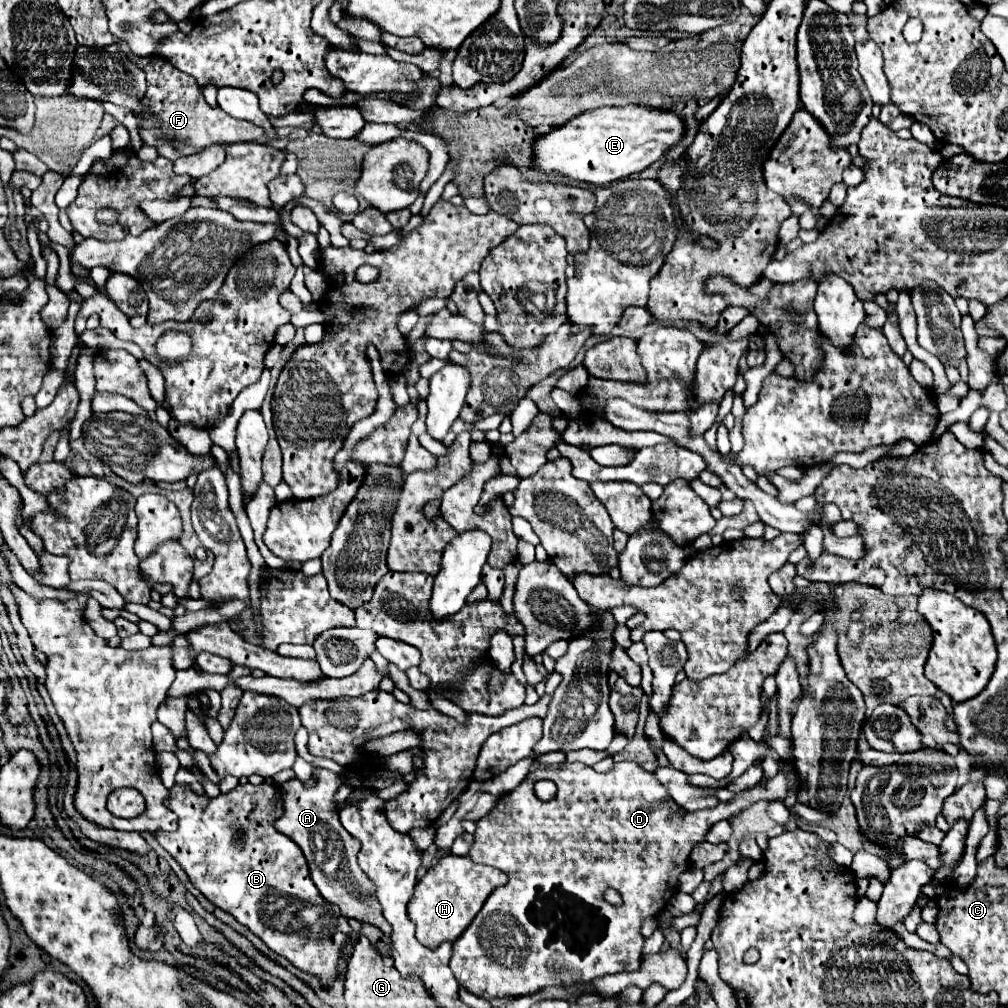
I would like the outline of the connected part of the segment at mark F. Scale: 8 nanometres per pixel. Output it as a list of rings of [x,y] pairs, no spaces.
[[[159,55],[153,57],[135,57],[135,63],[139,69],[147,75],[147,93],[141,99],[143,111],[139,113],[139,137],[143,145],[165,145],[171,143],[175,147],[193,147],[193,149],[205,149],[213,143],[237,143],[237,141],[261,141],[267,143],[269,137],[265,131],[245,119],[235,119],[227,115],[219,105],[211,107],[197,81],[189,77],[187,73],[173,67],[169,61],[163,61]]]

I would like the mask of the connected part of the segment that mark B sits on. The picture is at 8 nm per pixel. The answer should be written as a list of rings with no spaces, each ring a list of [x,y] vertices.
[[[177,783],[169,789],[167,805],[179,815],[179,829],[175,833],[157,831],[155,837],[179,861],[191,883],[213,905],[249,927],[269,949],[287,957],[295,967],[317,975],[321,985],[329,987],[347,937],[329,937],[333,931],[323,927],[323,917],[315,909],[305,911],[289,905],[289,899],[309,905],[325,905],[325,899],[311,881],[299,845],[273,829],[273,821],[281,815],[281,789],[277,791],[269,783],[257,787],[239,783],[233,791],[211,799]]]

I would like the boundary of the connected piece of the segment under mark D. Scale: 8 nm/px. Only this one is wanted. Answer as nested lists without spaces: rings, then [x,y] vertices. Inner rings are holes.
[[[793,757],[789,759],[779,759],[779,771],[775,777],[771,779],[763,779],[759,781],[757,785],[749,787],[749,789],[743,789],[739,793],[735,793],[735,797],[727,803],[719,801],[719,805],[711,807],[711,809],[701,809],[701,811],[685,811],[681,809],[665,791],[661,791],[661,783],[655,779],[653,773],[645,771],[643,767],[639,767],[637,763],[615,763],[615,767],[607,773],[597,773],[593,771],[591,767],[587,765],[581,765],[581,763],[573,763],[573,765],[563,765],[559,769],[537,769],[535,773],[531,773],[517,789],[513,789],[511,793],[503,795],[495,809],[491,813],[487,813],[483,819],[477,821],[477,829],[475,829],[475,841],[473,841],[473,847],[469,851],[469,857],[475,861],[475,863],[485,863],[485,865],[491,865],[491,867],[499,867],[503,873],[507,873],[509,881],[507,885],[501,885],[497,887],[489,899],[485,901],[483,909],[477,913],[477,917],[473,919],[473,923],[467,927],[467,931],[453,943],[453,955],[451,955],[451,971],[455,975],[455,979],[459,981],[459,985],[463,989],[467,989],[469,993],[477,995],[477,997],[485,997],[485,999],[493,999],[493,997],[505,997],[505,995],[533,995],[537,993],[537,987],[545,987],[545,985],[571,985],[571,983],[579,983],[579,981],[591,981],[591,979],[597,979],[597,977],[603,977],[607,973],[621,973],[621,971],[635,971],[639,969],[639,961],[641,961],[641,953],[643,953],[643,945],[645,945],[645,939],[641,935],[641,925],[645,919],[655,919],[659,917],[659,913],[667,907],[669,899],[673,897],[673,893],[677,893],[677,885],[679,885],[679,875],[685,873],[685,869],[689,869],[691,861],[689,861],[689,855],[691,855],[691,849],[693,845],[701,843],[707,835],[707,831],[717,823],[717,821],[723,821],[723,819],[729,819],[731,815],[751,807],[753,803],[761,801],[761,799],[767,799],[767,801],[783,801],[787,795],[797,795],[799,789],[801,789],[801,779],[799,779],[799,773],[793,765]],[[533,779],[551,779],[555,785],[557,785],[557,797],[555,801],[551,803],[543,803],[535,797],[533,793]],[[605,889],[617,889],[623,897],[623,905],[621,907],[615,907],[611,903],[605,901]]]

